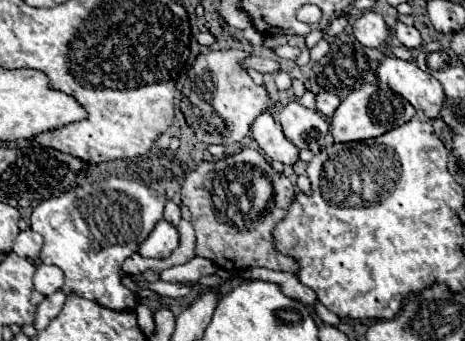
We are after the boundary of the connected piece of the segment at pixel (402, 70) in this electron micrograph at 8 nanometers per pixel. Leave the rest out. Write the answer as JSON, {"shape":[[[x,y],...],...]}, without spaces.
{"shape":[[[390,56],[384,58],[376,74],[396,94],[406,98],[416,110],[422,110],[432,120],[440,118],[440,110],[446,100],[444,88],[432,74],[420,70],[416,62],[406,62]]]}

